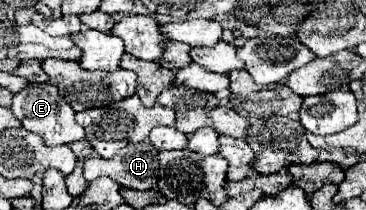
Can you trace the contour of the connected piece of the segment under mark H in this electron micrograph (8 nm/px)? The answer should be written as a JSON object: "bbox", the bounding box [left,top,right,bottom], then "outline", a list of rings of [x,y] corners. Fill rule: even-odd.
{"bbox":[85,142,159,190],"outline":[[[149,142],[127,144],[113,158],[89,158],[85,162],[85,180],[109,176],[131,190],[155,190],[159,180],[159,150]]]}

